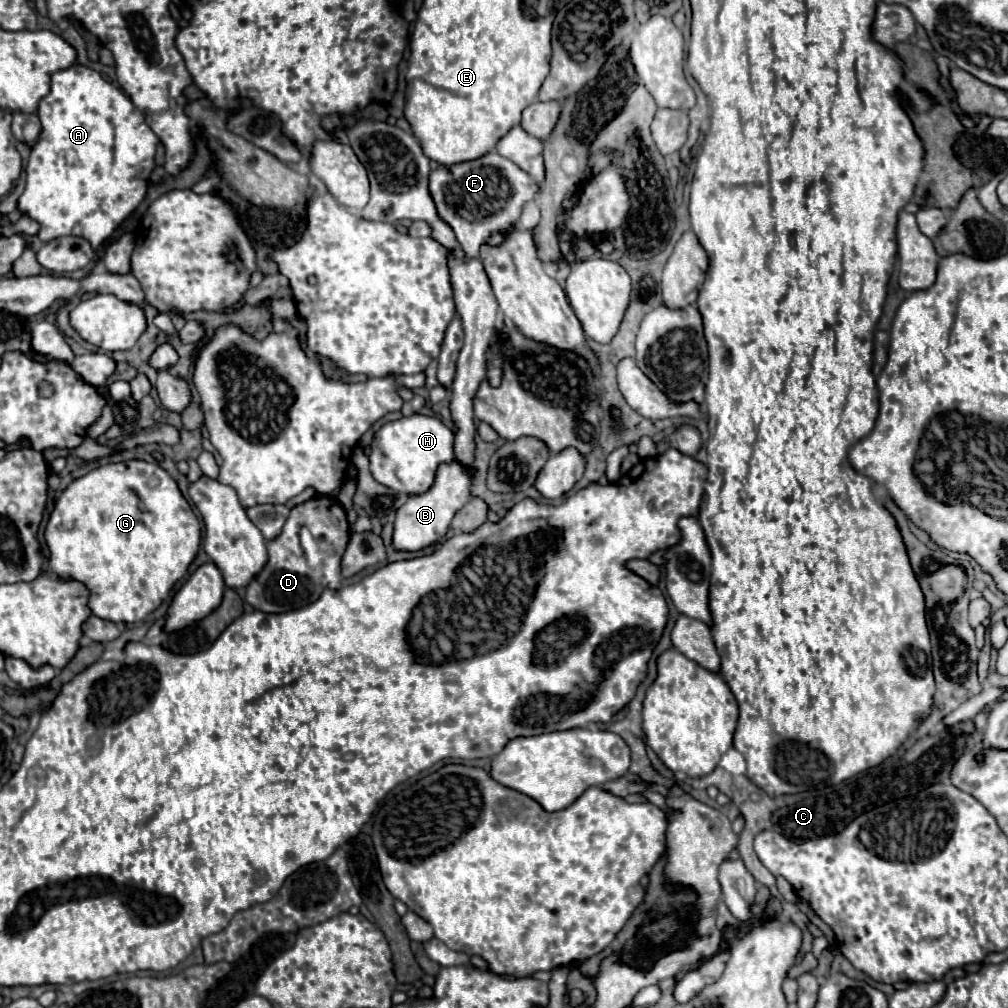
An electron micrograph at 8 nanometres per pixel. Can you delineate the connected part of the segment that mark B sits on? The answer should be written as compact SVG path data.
M451 461L451 465L439 465L435 473L435 481L427 493L411 495L403 507L397 511L393 547L401 551L419 551L431 543L437 543L441 533L447 533L453 515L469 501L471 485L475 483L475 467L459 465L459 461Z

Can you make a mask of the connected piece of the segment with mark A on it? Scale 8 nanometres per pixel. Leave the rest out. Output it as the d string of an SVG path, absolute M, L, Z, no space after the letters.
M73 65L51 77L51 91L41 101L37 115L43 131L37 145L31 149L25 169L27 183L23 195L19 197L19 209L39 221L41 231L37 237L41 241L77 235L87 239L93 247L99 247L143 201L149 175L155 167L153 157L159 139L131 99L85 65Z

